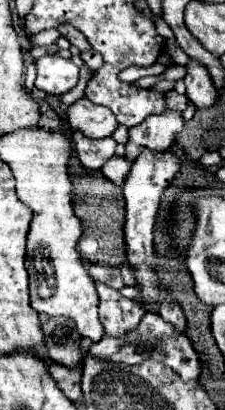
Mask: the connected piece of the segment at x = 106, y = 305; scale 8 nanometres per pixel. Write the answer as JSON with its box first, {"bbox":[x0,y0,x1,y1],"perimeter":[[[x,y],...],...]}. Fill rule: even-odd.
{"bbox":[96,282,144,336],"perimeter":[[[96,282],[96,290],[100,296],[100,322],[106,330],[108,336],[120,336],[142,320],[144,316],[144,306],[136,300],[124,298],[118,290],[112,290],[110,286]]]}

